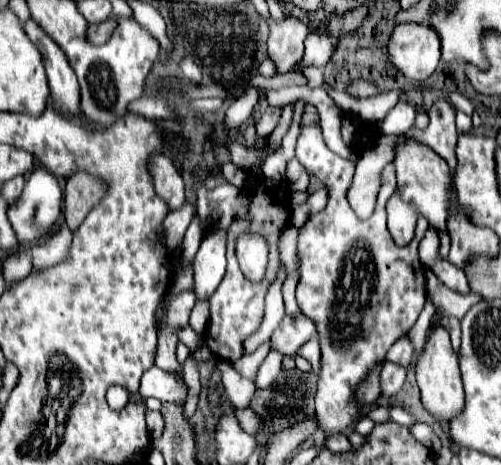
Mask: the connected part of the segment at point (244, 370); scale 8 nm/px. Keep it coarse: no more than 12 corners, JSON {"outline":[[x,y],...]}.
{"outline":[[268,342],[256,352],[244,354],[234,366],[236,372],[254,380],[258,366],[268,354]]}

